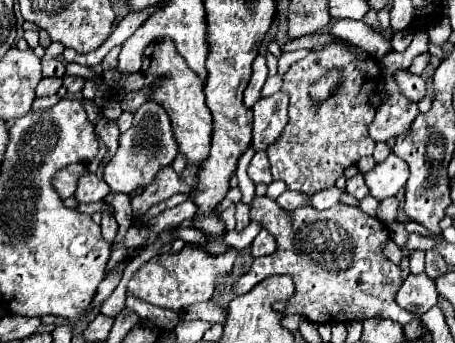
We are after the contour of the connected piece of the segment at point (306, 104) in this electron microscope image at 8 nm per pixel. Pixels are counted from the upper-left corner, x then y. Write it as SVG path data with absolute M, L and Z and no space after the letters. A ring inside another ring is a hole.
M343 39L325 43L321 51L309 53L305 59L293 63L289 67L289 71L283 75L283 87L281 87L281 91L289 95L289 123L281 131L277 143L271 143L267 147L273 179L285 181L287 187L291 185L289 189L295 189L295 191L301 191L307 195L315 195L323 189L335 187L335 181L339 177L343 177L343 171L351 165L357 165L361 157L373 155L375 141L367 135L367 129L369 129L369 123L373 121L375 107L371 105L369 95L373 95L379 89L381 79L383 79L383 73L379 69L379 63L371 55L363 57L361 53L357 53L357 45L343 41ZM333 69L337 69L341 73L339 85L335 87L335 91L325 101L321 101L321 103L313 101L309 95L309 87L313 83L317 83L323 75L331 73Z

